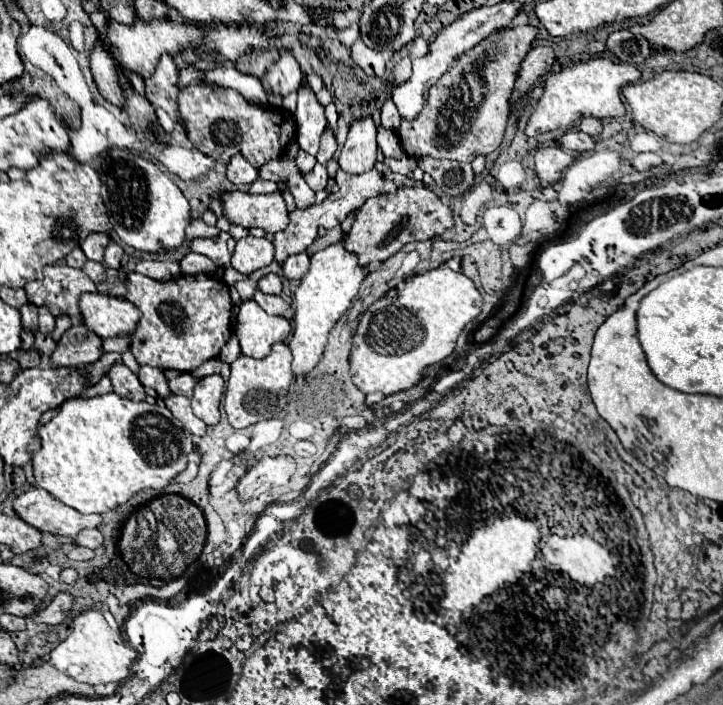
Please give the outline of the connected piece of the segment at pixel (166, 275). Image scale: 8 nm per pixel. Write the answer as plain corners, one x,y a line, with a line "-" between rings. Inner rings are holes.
137,261
135,271
141,275
147,275
151,279
157,279
157,281
173,279
173,277
181,275
179,263
173,263
173,261

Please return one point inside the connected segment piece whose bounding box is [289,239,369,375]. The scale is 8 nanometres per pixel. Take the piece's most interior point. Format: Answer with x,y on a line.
325,293

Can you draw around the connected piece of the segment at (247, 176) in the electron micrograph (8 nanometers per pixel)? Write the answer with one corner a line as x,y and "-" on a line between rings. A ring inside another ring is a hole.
235,155
235,157
231,157
231,161
227,165
227,179
237,185
253,183
259,179
259,171
251,163
247,163
241,155

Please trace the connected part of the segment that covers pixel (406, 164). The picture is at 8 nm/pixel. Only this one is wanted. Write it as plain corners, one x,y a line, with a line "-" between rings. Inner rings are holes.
385,157
383,161
393,173
401,173
405,175
407,171
413,171
417,167
417,161
413,157
405,157
405,159
391,159
391,157

